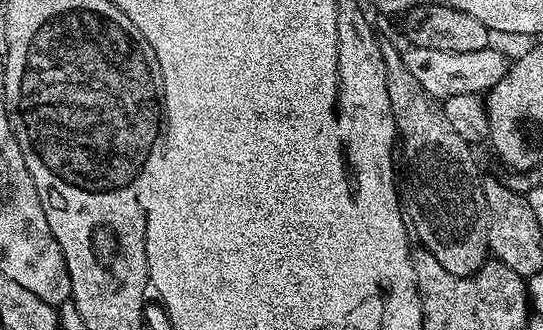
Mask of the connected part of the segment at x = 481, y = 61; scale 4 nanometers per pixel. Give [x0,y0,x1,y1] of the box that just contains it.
[402,45,510,101]

